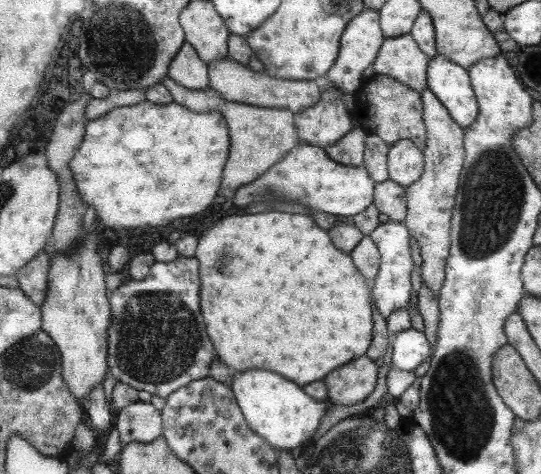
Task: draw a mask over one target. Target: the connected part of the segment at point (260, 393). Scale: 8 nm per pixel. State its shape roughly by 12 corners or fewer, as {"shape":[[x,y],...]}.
{"shape":[[263,369],[229,383],[248,425],[279,451],[325,415],[293,381]]}

